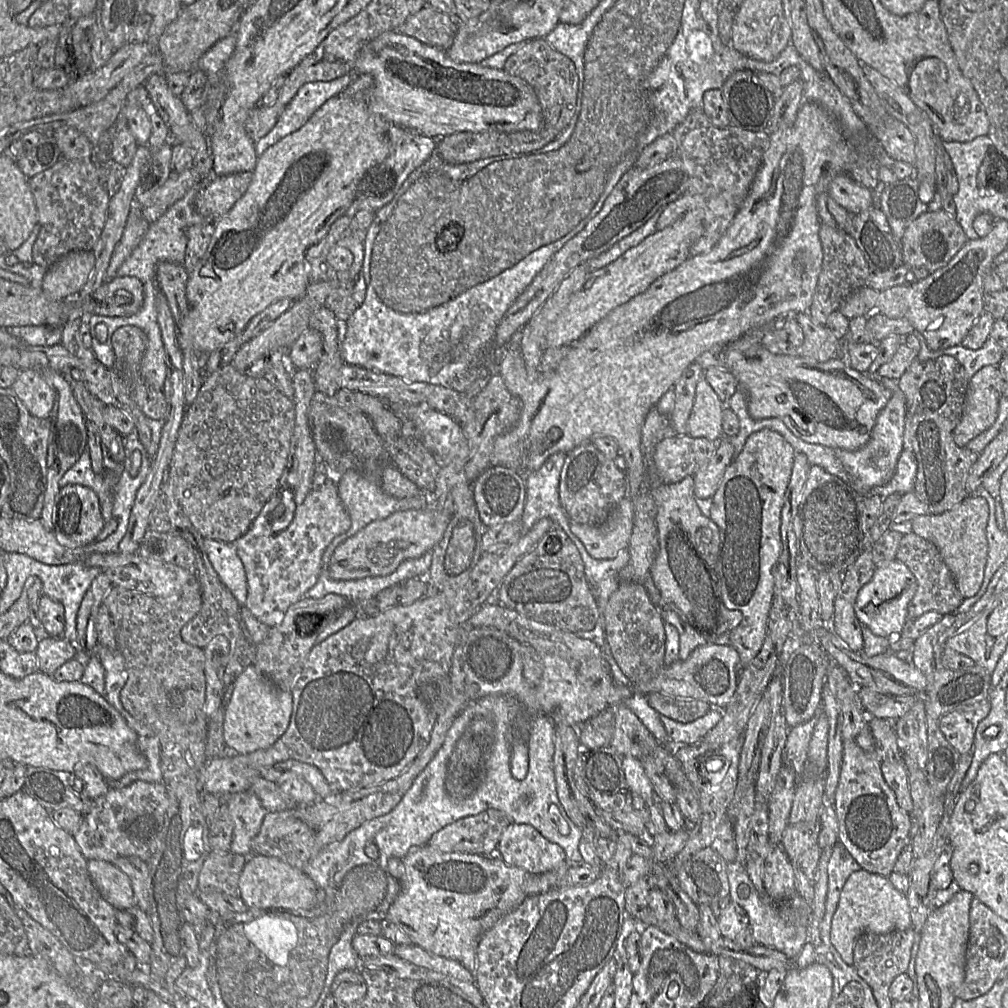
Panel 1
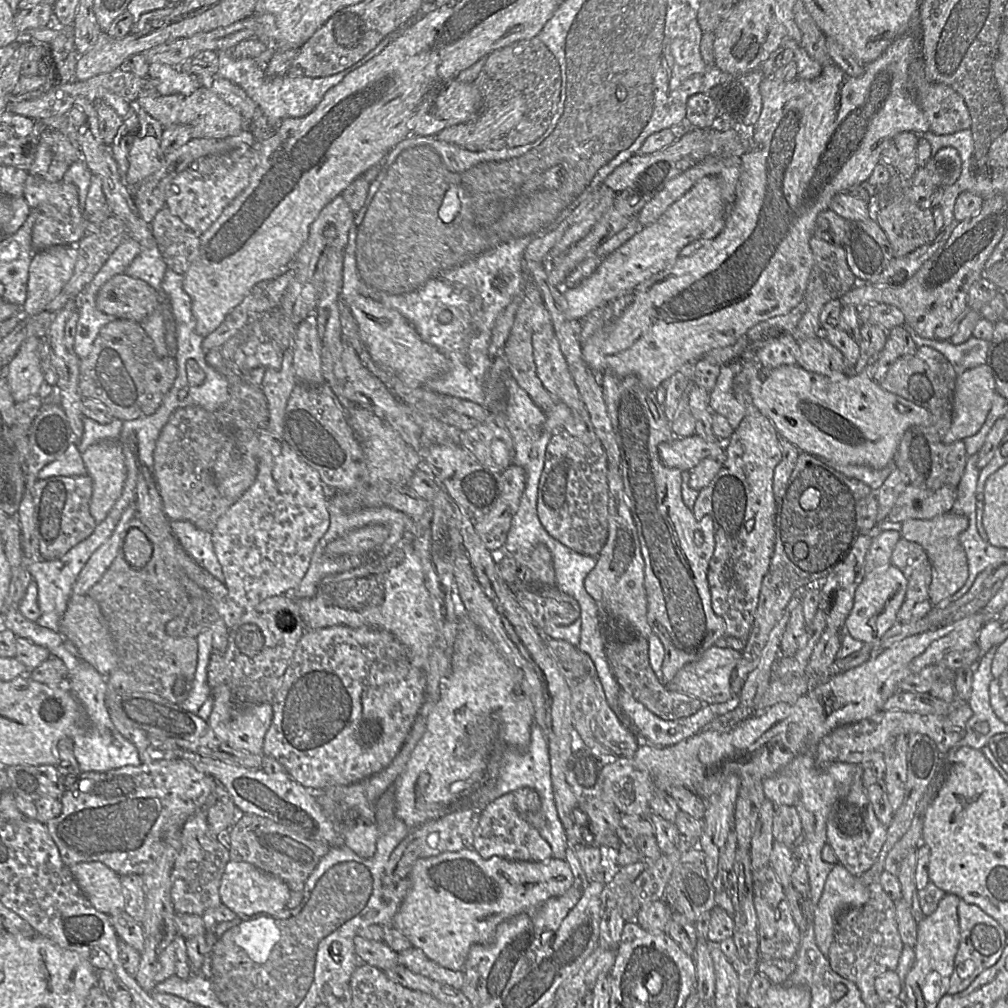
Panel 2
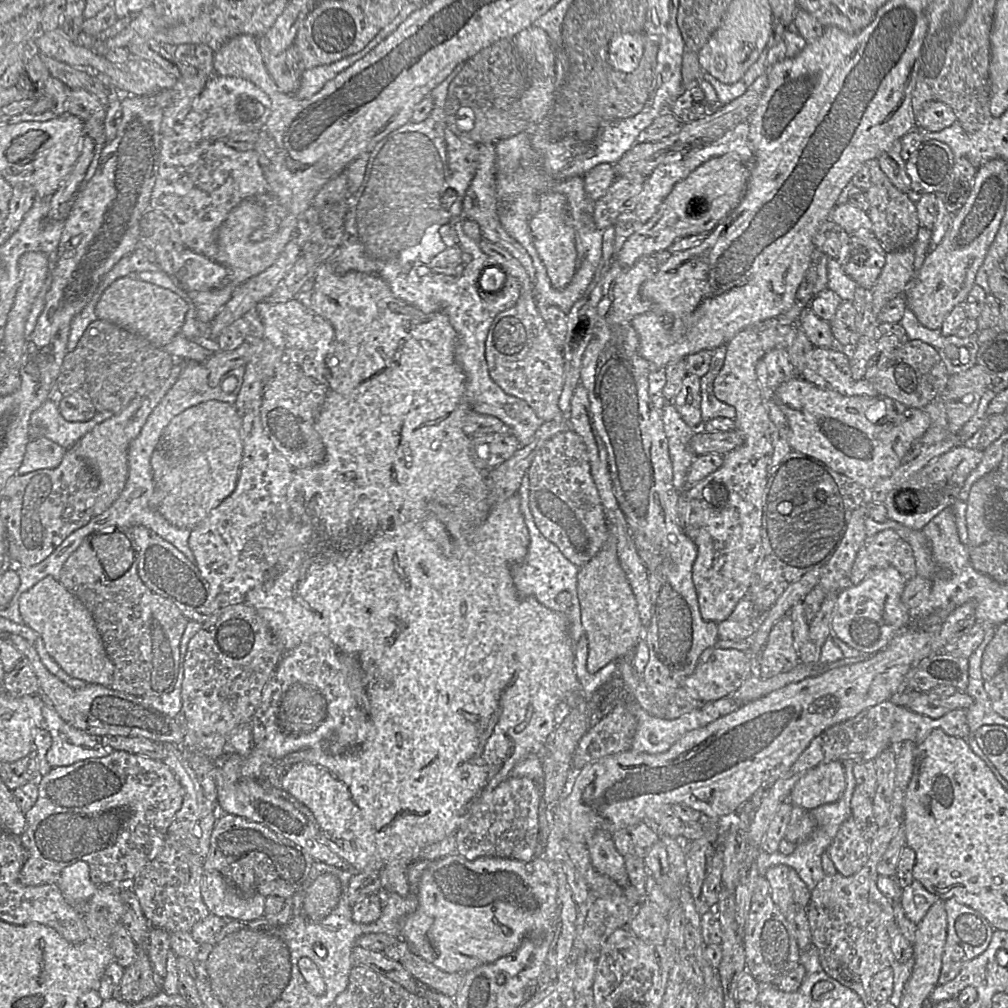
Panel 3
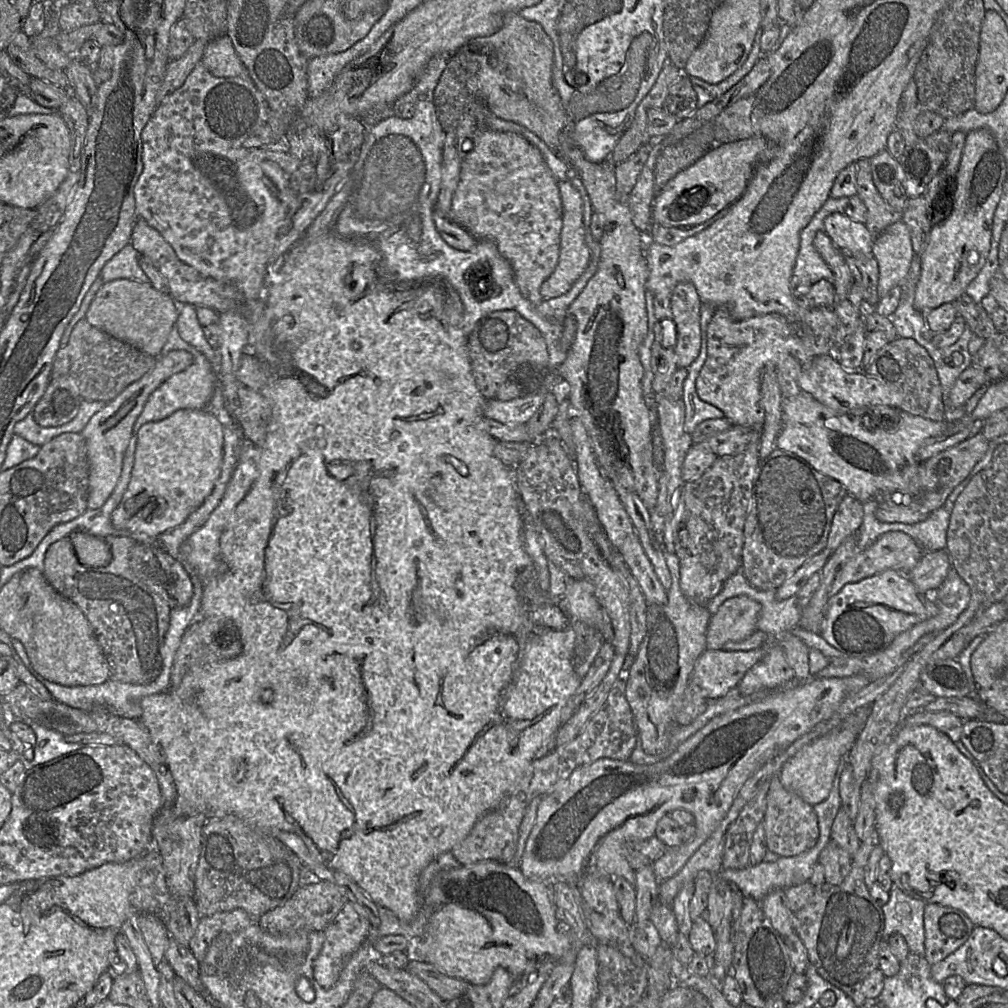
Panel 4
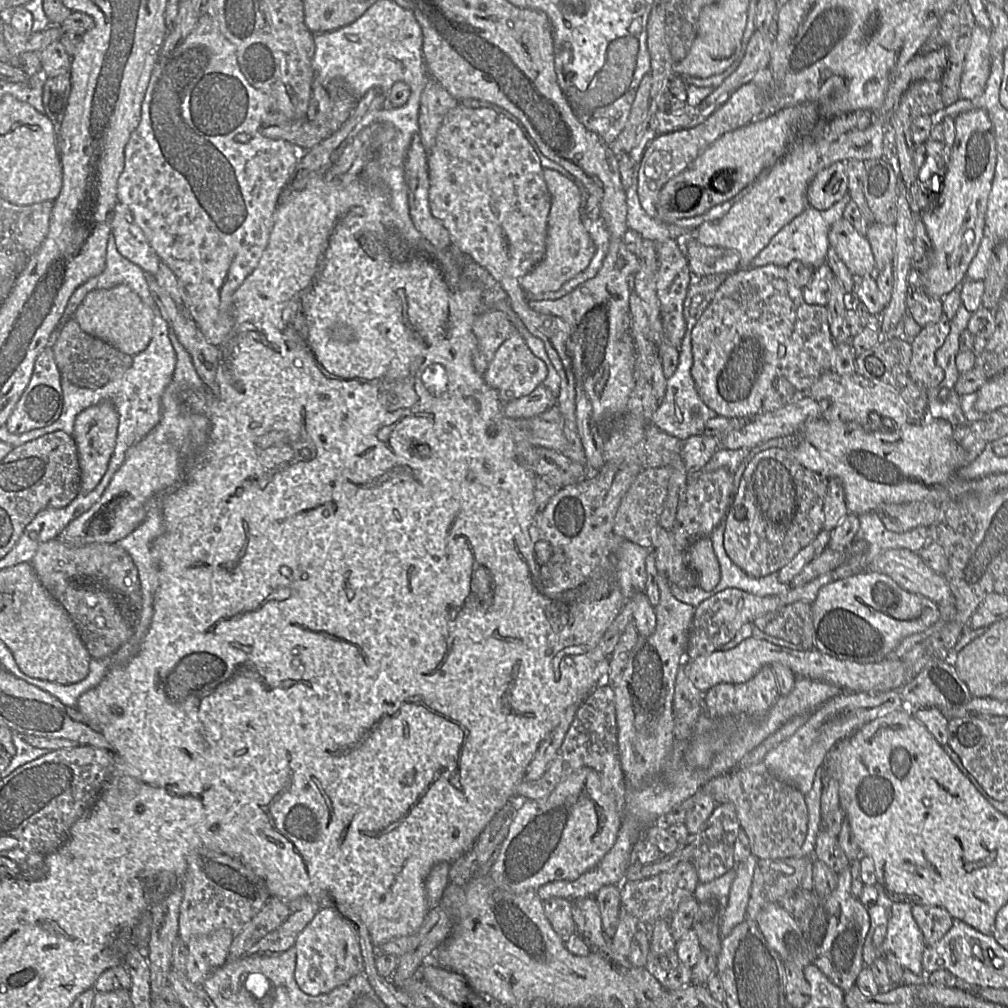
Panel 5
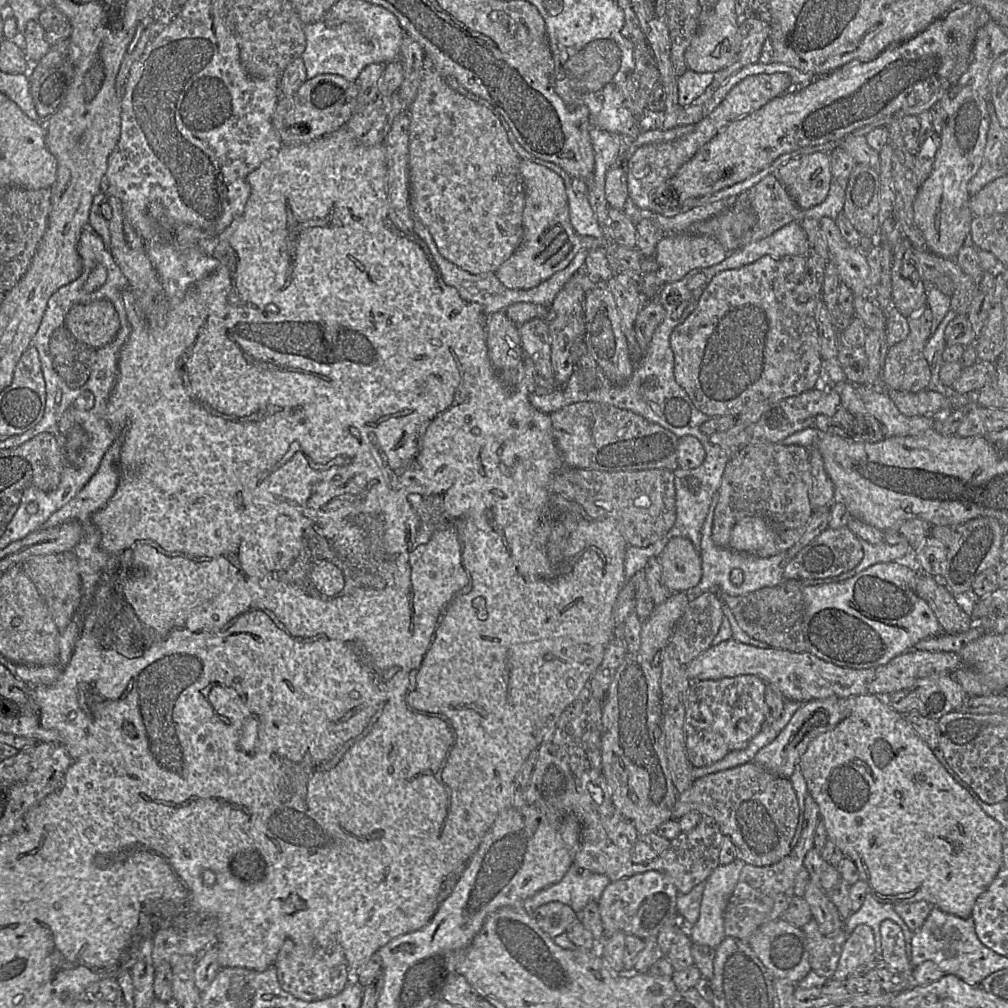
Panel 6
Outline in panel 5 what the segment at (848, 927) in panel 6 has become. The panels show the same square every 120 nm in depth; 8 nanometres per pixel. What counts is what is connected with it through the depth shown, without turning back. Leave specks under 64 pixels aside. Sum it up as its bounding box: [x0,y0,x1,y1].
[867,894,926,974]

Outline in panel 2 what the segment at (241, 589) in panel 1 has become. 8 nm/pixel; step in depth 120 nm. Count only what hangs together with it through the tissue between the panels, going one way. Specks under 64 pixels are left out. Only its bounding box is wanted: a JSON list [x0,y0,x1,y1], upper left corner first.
[170,520,224,583]

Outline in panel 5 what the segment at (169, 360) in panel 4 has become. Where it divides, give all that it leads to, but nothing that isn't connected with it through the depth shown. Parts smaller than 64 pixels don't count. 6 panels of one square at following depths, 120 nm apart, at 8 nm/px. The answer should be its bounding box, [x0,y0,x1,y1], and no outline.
[72,401,119,494]

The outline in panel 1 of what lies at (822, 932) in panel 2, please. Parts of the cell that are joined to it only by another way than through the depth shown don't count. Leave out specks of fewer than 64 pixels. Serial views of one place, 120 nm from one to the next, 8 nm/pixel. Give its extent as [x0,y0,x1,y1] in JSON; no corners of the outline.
[830,870,911,965]

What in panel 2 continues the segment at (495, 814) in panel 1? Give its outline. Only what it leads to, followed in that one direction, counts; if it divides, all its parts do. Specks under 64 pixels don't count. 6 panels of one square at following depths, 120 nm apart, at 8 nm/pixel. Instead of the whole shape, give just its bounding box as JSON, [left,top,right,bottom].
[384,808,482,878]

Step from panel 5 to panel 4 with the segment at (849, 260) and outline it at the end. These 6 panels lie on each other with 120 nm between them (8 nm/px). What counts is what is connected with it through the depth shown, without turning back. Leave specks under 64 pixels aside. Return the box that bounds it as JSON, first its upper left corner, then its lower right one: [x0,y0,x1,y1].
[824,213,875,258]

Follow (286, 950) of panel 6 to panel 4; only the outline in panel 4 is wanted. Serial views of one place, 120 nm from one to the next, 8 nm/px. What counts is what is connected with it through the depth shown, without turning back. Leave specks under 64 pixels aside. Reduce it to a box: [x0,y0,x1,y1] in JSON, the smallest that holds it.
[313,902,370,988]

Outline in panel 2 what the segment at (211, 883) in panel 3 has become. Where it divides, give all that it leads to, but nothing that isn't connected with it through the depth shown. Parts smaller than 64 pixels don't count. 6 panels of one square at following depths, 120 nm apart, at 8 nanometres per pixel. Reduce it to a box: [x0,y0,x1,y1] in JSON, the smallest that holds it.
[219,861,291,915]

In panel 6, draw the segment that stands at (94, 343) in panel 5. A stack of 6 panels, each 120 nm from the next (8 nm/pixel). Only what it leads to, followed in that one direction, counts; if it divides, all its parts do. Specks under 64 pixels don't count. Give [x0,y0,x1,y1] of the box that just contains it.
[50,327,95,388]

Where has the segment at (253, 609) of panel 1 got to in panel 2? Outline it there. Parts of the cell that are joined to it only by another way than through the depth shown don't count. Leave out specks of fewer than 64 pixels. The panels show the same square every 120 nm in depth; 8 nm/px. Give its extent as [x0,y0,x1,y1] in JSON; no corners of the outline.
[210,441,333,612]

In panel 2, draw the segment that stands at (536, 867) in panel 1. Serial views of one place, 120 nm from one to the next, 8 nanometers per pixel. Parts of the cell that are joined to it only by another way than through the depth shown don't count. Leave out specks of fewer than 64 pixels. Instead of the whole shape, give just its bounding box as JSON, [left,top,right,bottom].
[473,787,552,862]

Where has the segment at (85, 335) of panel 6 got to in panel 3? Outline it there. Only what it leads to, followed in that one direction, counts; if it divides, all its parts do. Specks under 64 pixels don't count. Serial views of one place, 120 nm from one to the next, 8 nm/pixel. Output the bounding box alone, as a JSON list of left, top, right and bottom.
[96,275,188,349]

